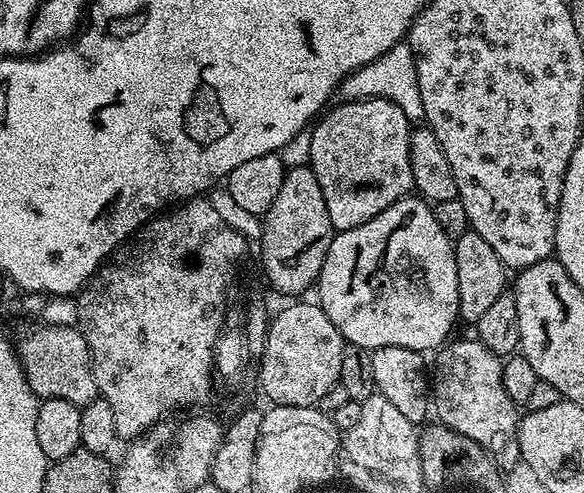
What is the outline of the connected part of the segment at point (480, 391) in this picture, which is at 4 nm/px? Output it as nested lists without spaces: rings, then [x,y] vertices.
[[[477,337],[462,338],[459,342],[450,340],[437,351],[438,363],[432,366],[432,410],[438,413],[437,421],[468,436],[476,444],[483,446],[491,455],[499,456],[505,450],[513,451],[516,446],[516,435],[520,419],[519,407],[508,394],[504,392],[502,384],[503,359],[494,354],[479,342]]]

